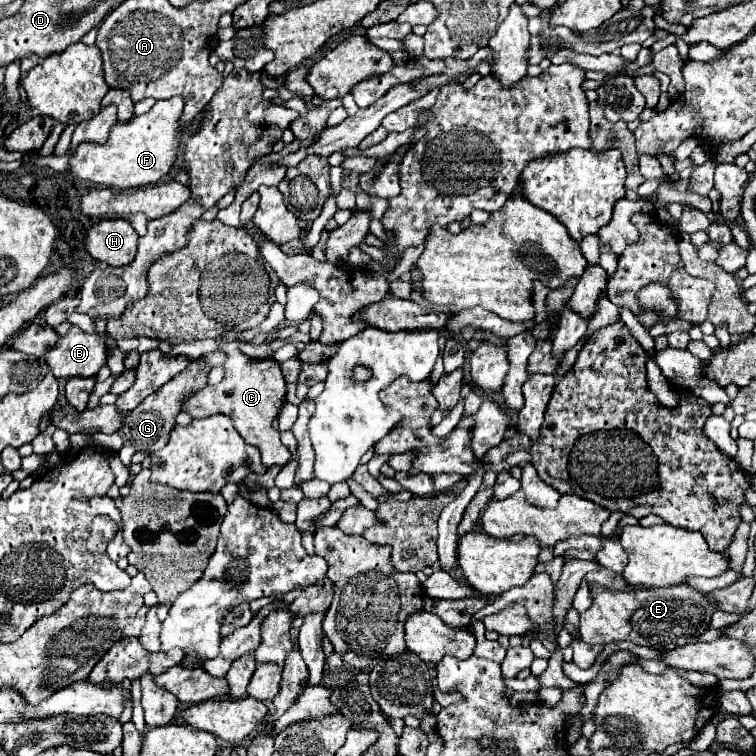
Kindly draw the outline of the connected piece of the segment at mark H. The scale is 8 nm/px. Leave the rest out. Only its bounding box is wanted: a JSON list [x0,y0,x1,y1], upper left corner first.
[84,219,138,267]

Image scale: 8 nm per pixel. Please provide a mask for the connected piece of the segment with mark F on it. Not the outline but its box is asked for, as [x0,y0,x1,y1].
[68,97,182,187]

